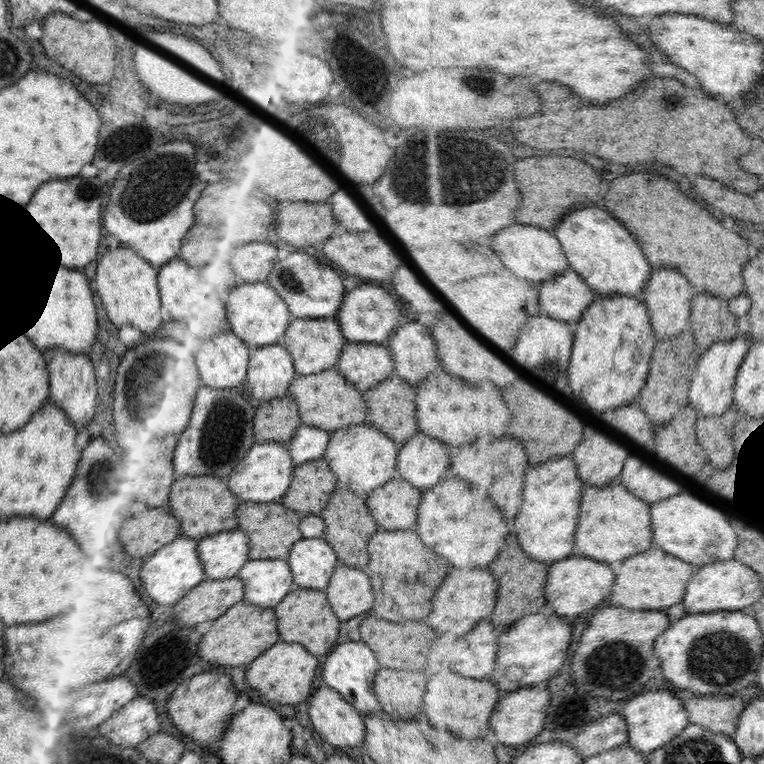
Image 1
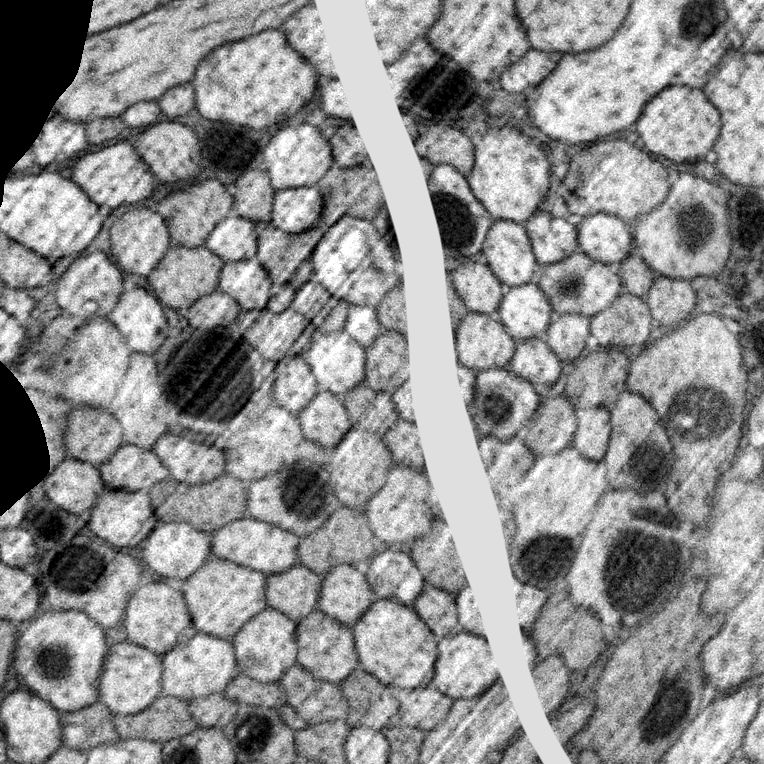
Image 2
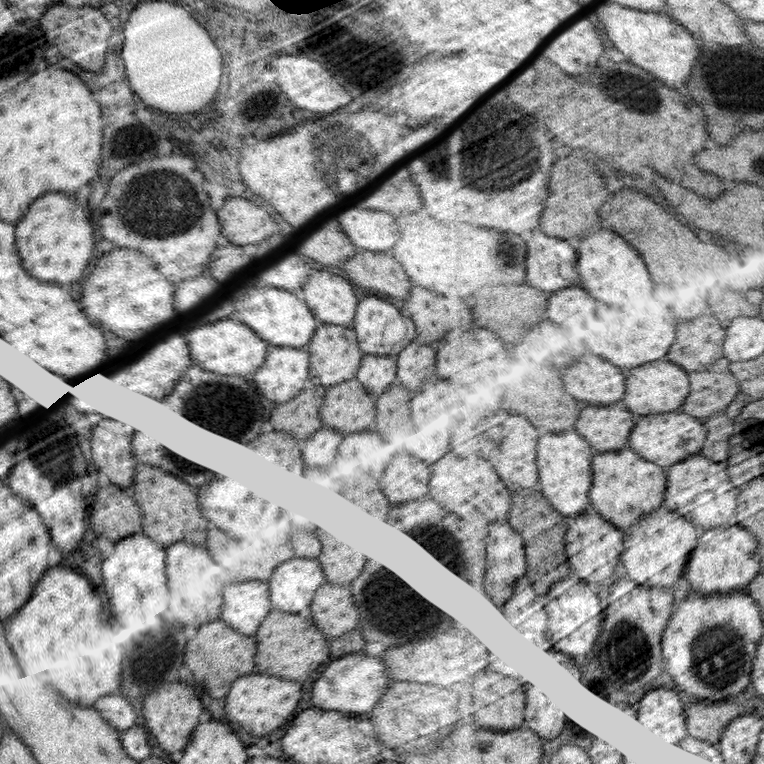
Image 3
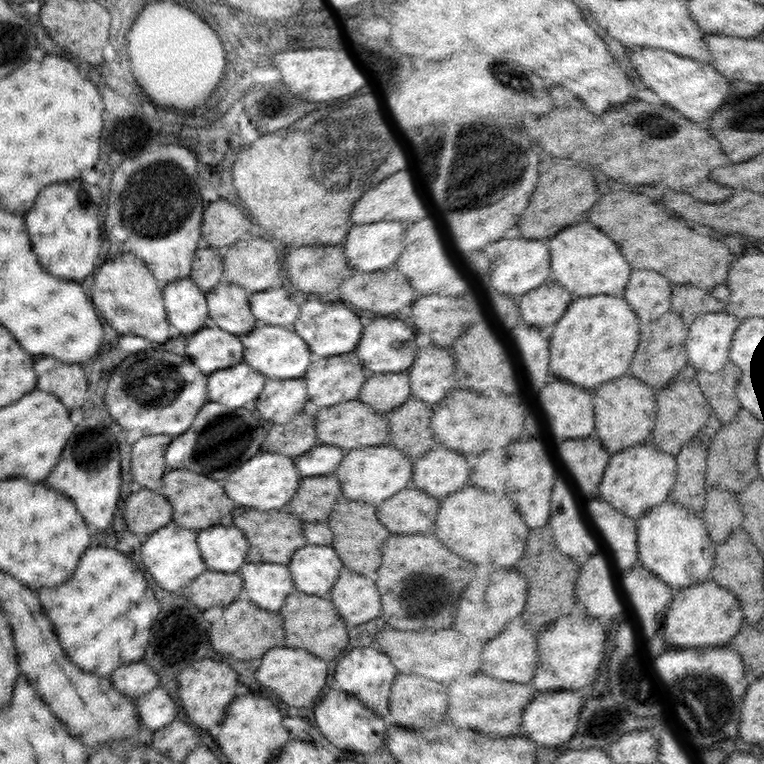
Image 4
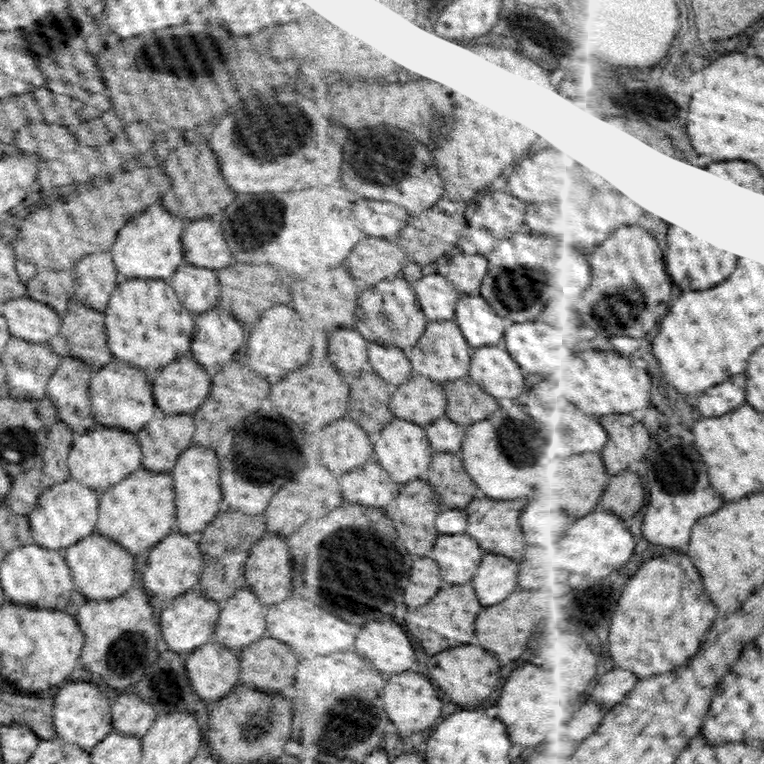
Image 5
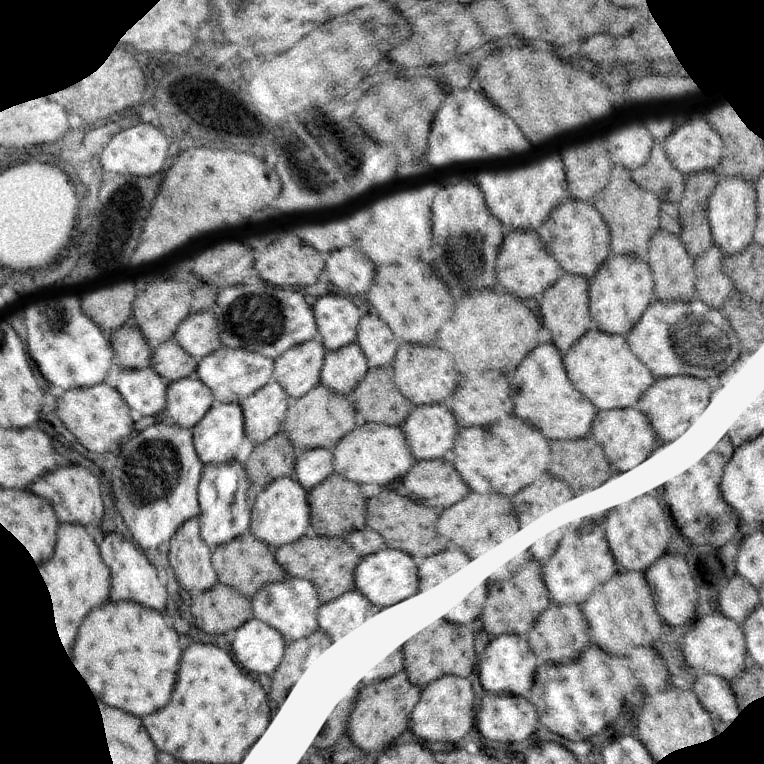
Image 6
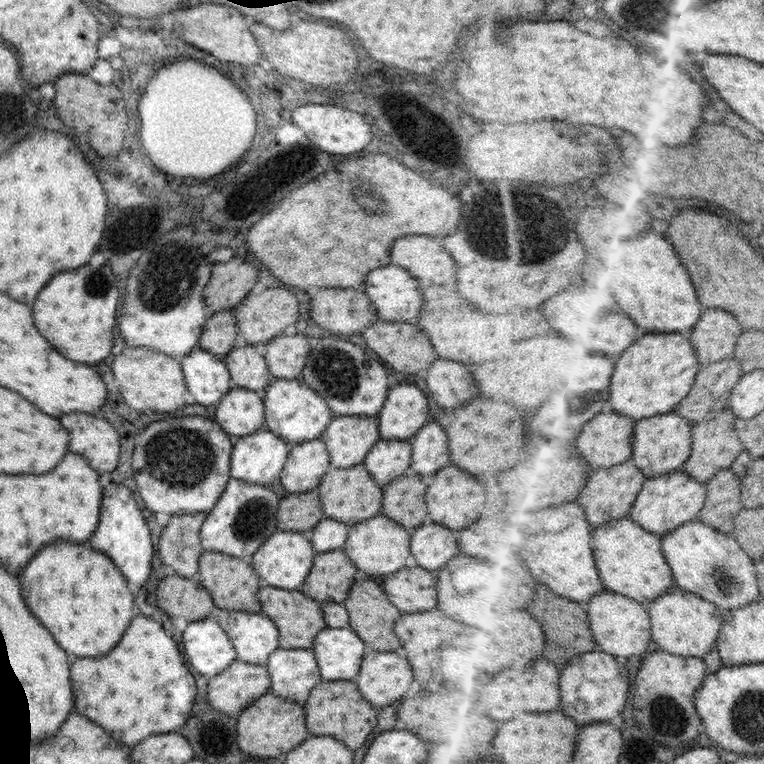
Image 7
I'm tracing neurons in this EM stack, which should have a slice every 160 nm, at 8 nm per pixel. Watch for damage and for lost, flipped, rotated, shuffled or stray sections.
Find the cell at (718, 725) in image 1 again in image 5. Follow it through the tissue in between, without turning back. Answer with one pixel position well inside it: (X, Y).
(34, 713)

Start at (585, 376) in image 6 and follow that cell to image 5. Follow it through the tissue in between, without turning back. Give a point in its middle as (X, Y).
(136, 512)

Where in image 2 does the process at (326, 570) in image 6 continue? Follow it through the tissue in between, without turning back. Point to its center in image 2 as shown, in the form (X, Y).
(287, 256)

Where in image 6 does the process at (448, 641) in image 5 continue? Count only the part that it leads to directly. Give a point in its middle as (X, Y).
(434, 650)

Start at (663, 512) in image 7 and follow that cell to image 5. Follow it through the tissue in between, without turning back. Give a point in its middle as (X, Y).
(103, 456)

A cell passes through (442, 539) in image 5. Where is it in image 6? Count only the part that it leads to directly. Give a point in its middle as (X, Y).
(385, 579)

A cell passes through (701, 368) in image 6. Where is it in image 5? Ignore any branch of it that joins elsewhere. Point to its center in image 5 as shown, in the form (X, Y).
(63, 514)

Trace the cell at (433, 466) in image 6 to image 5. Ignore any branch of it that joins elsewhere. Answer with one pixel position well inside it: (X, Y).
(372, 486)

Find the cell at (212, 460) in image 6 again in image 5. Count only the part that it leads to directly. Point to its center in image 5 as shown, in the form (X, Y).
(539, 349)

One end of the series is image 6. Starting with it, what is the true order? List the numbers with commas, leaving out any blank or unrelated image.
6, 7, 1, 4, 3, 2, 5

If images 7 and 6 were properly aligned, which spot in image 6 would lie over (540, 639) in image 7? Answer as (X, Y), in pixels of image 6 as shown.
(573, 489)

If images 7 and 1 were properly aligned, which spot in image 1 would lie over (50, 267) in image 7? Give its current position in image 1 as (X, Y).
(39, 169)

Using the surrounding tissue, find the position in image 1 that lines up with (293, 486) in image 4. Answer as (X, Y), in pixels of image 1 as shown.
(294, 476)

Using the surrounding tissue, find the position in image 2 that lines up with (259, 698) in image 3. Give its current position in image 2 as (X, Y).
(147, 233)

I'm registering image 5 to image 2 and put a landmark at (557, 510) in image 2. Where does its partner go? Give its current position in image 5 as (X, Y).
(309, 226)

